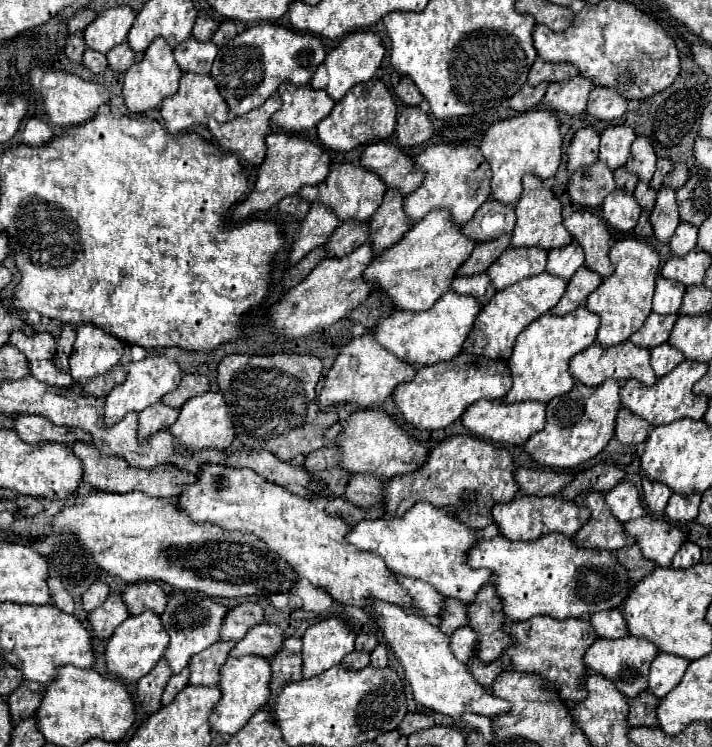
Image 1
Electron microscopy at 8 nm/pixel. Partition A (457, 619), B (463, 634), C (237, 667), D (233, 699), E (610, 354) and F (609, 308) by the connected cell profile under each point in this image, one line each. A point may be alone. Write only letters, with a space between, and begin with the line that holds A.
A
B
C D
E
F

